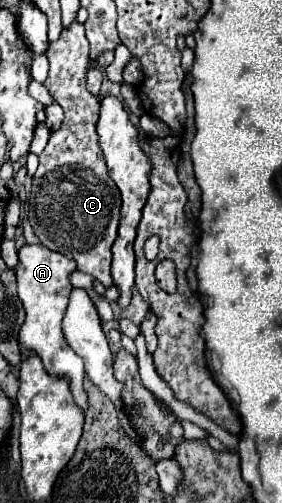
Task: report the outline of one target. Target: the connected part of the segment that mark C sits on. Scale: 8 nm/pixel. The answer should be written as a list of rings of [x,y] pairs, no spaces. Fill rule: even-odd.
[[[74,20],[56,42],[48,48],[50,72],[44,82],[54,100],[64,108],[62,126],[50,134],[50,140],[40,154],[40,166],[32,178],[30,224],[40,244],[54,252],[70,256],[78,270],[92,274],[104,286],[112,286],[110,276],[110,246],[116,240],[120,220],[120,192],[108,176],[102,150],[98,148],[96,122],[100,116],[100,100],[86,90],[88,70],[88,40],[84,26]],[[84,168],[84,170],[66,170]]]

